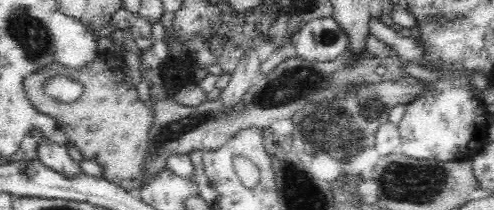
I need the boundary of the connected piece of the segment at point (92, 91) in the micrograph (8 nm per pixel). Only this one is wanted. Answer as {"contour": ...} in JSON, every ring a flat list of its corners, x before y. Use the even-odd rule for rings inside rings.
{"contour":[[106,57,88,63,82,69,61,67,58,63,38,68,24,78,23,86,26,99,42,115,56,120,66,134,68,143,76,146,86,160,102,166,105,179,128,192,142,185,142,163,148,147,148,132,153,122,154,113,146,103,138,101,136,91,130,91,124,83,118,67,106,67],[50,76,70,76,82,82,83,94,70,103,56,101,44,92,43,85],[138,182,138,185,137,185]]}

